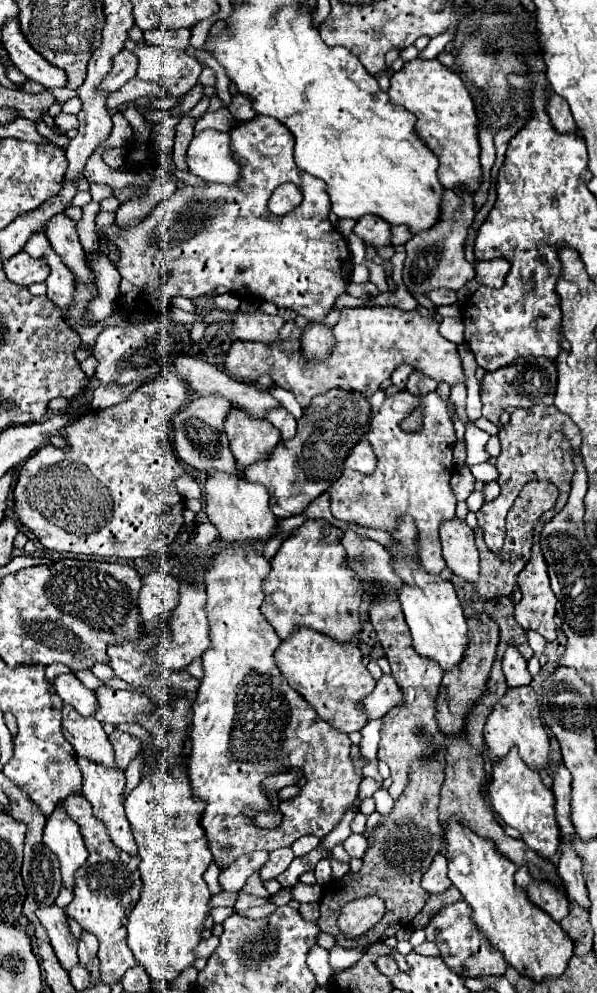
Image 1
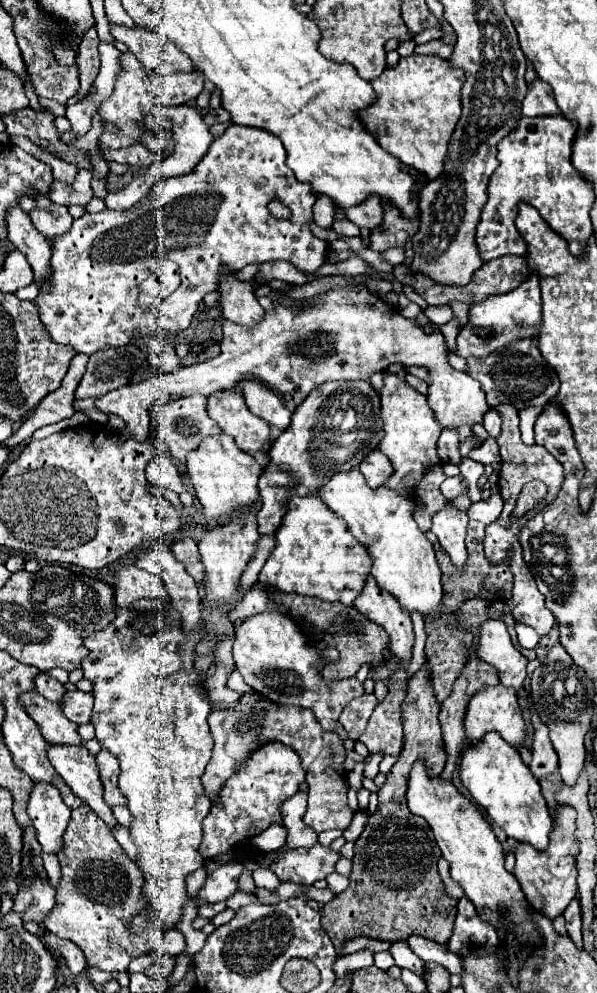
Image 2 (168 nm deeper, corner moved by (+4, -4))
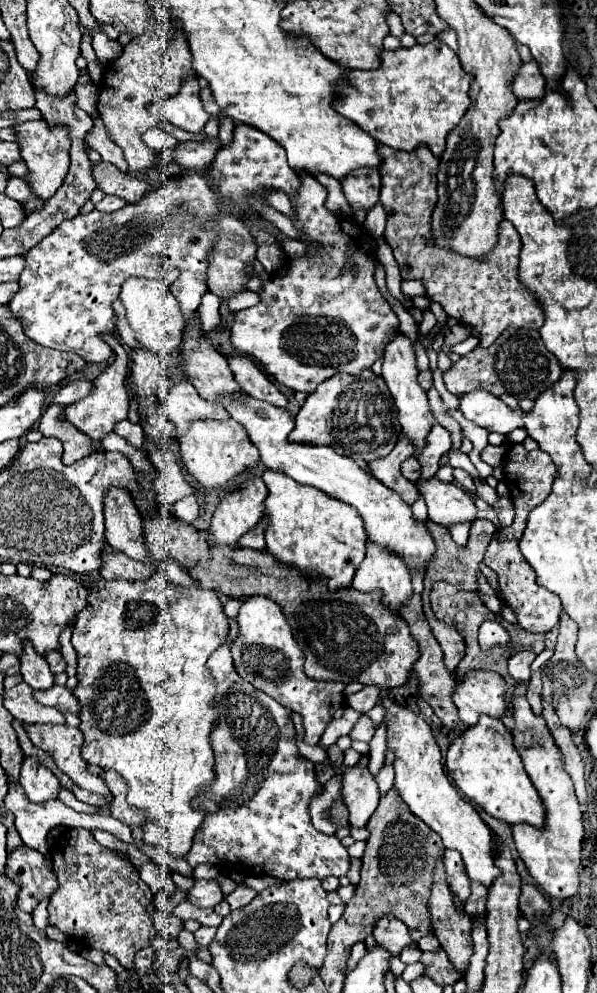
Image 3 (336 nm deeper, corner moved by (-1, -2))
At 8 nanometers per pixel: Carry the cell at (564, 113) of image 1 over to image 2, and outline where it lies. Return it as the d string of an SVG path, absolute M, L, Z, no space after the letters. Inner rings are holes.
M534 80L522 102L524 116L560 116L560 108L554 102L552 88L542 80Z

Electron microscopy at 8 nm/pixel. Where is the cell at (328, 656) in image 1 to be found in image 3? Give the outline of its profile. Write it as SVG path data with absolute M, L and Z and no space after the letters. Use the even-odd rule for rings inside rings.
M245 596L237 614L237 624L239 624L239 634L231 644L231 656L237 674L249 678L251 682L255 682L257 688L265 690L271 698L277 698L277 702L301 714L303 730L305 730L303 740L305 744L315 746L325 726L333 718L335 710L339 710L345 704L345 692L343 692L345 684L319 682L305 676L301 648L293 640L293 634L289 630L289 624L285 622L281 608L271 598Z

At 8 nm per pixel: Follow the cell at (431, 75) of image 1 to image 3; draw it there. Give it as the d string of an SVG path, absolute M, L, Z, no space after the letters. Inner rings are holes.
M433 40L429 44L415 44L411 48L397 48L397 50L381 50L379 54L381 66L377 70L361 72L361 70L347 70L347 78L337 82L337 98L333 108L343 114L345 118L353 120L361 126L369 136L379 140L381 144L395 148L395 150L413 150L417 144L427 144L435 156L441 156L445 150L445 138L453 126L463 118L469 108L469 88L471 88L471 74L461 72L461 64L457 54L441 40Z

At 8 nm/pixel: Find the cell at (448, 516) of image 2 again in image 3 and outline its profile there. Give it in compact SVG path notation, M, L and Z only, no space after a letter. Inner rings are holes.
M435 476L417 484L425 504L429 508L429 520L441 526L451 526L457 522L475 520L477 506L471 496L467 496L459 486L437 480Z

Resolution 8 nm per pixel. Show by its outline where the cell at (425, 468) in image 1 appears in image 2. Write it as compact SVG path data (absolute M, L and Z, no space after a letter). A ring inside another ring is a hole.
M384 376L384 388L380 390L380 420L384 438L378 444L378 450L388 456L394 472L386 480L386 488L394 490L398 496L404 496L416 504L414 520L422 532L430 530L432 516L440 512L448 500L440 492L440 484L444 482L442 472L442 458L438 454L438 438L440 438L440 424L436 420L434 410L428 404L428 398L414 388L410 388L398 376Z

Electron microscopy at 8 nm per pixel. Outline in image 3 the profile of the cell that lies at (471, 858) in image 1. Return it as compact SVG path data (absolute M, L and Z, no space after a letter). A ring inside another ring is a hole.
M381 696L377 704L385 708L387 746L395 752L395 760L393 760L395 790L409 806L409 810L441 836L443 846L455 848L461 852L467 868L467 876L471 880L483 882L485 886L491 886L491 882L497 876L501 876L501 872L495 868L493 832L481 820L477 810L457 792L455 784L451 784L443 764L441 750L433 738L429 724L423 718L419 718L413 710L397 704L389 696Z

